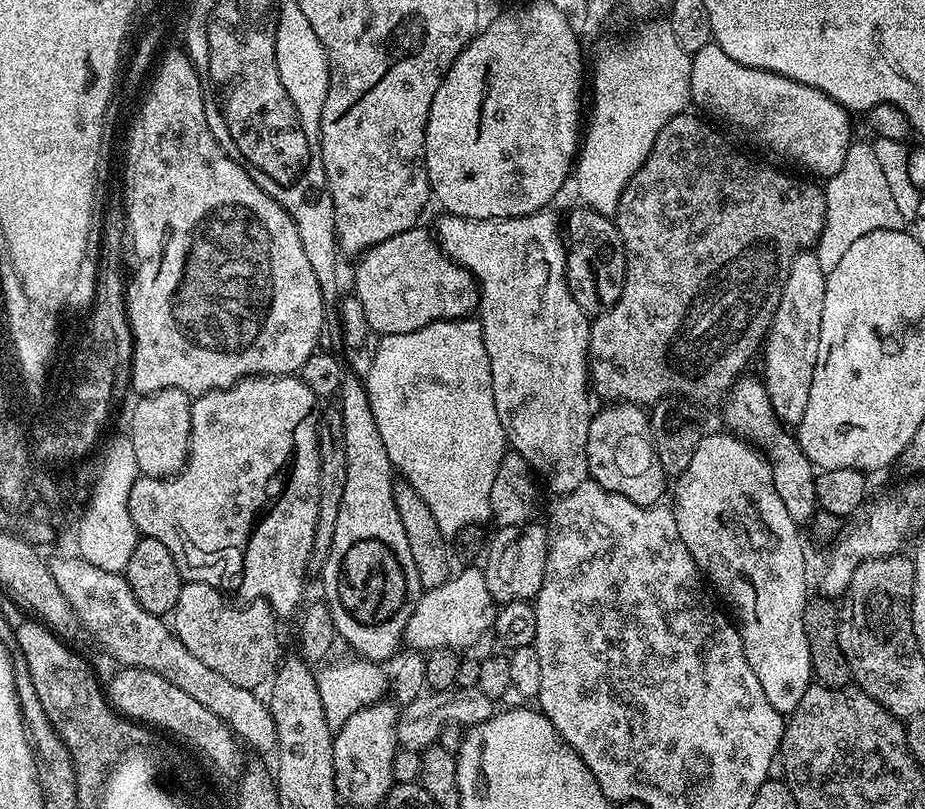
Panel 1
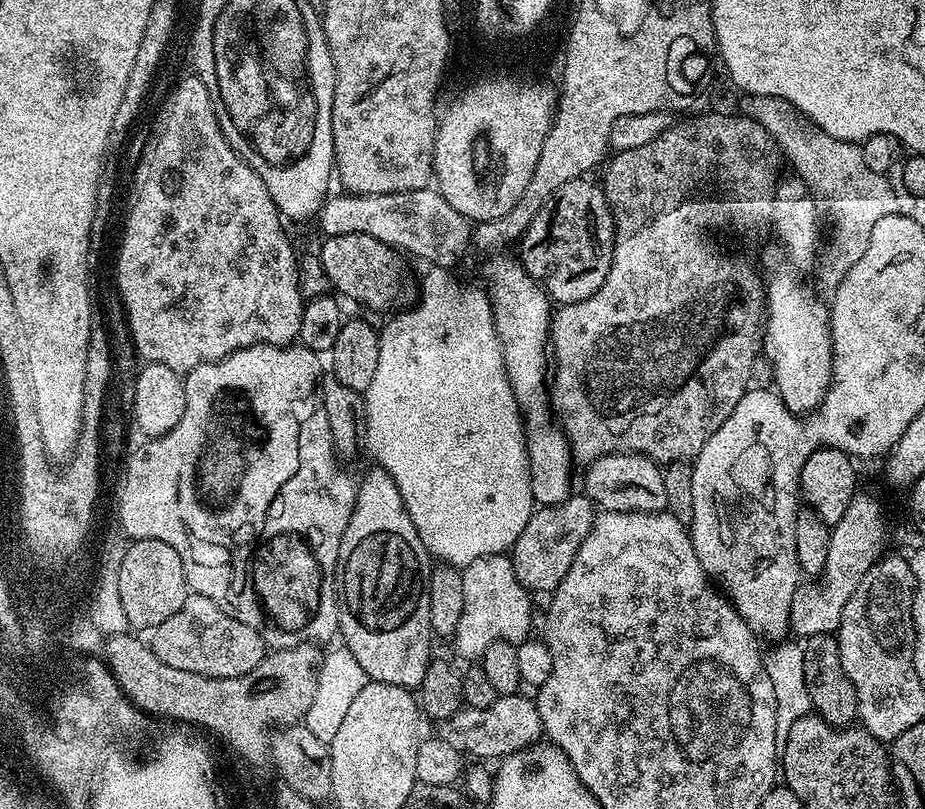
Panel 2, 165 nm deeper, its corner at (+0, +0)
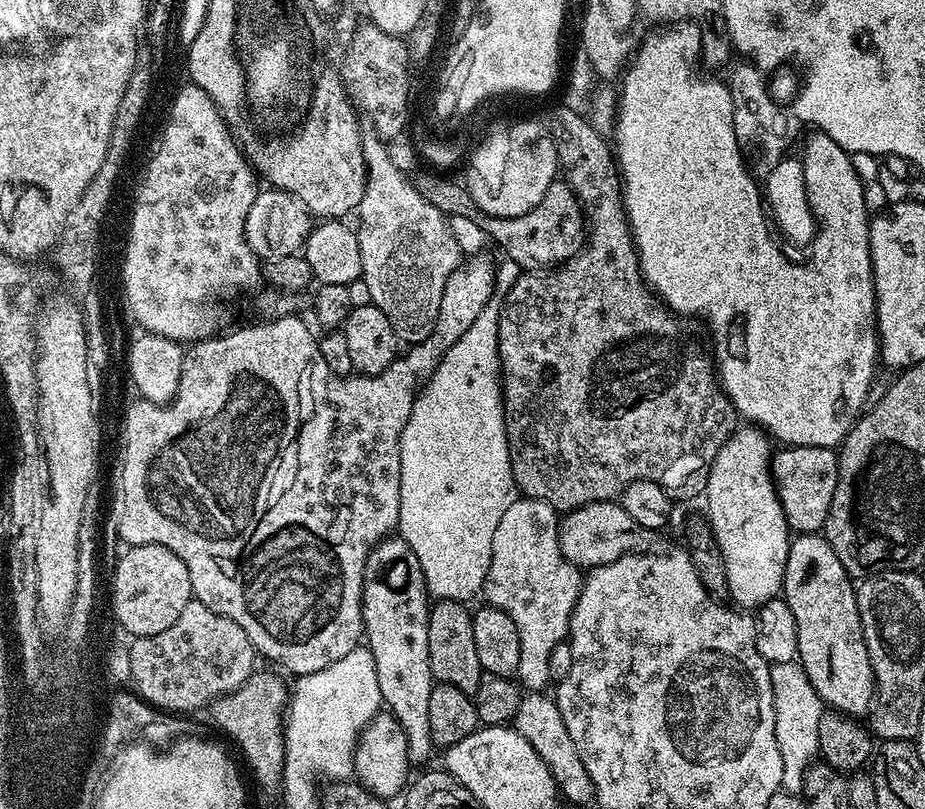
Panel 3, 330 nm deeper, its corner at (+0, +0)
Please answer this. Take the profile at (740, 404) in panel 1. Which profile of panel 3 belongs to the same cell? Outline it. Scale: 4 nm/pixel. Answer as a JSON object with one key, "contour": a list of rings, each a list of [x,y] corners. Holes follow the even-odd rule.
{"contour":[[[796,534],[791,537],[782,598],[790,606],[790,614],[794,614],[794,622],[800,625],[798,662],[806,670],[806,676],[810,678],[814,690],[818,690],[829,709],[844,712],[847,716],[867,717],[876,699],[876,679],[870,666],[870,654],[866,650],[866,638],[862,634],[862,618],[858,614],[856,601],[856,584],[823,535]]]}

